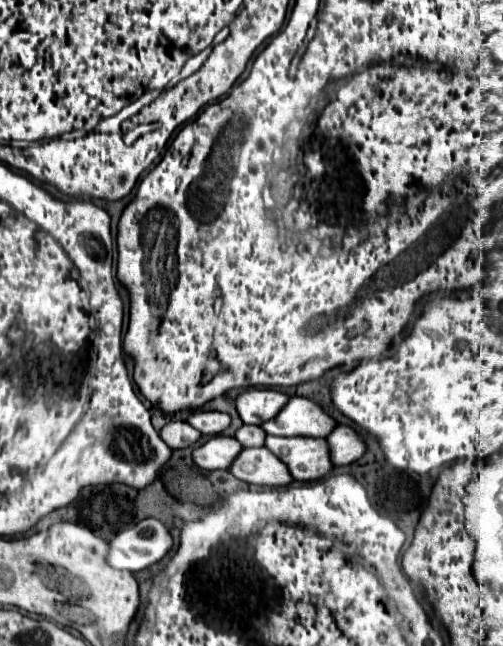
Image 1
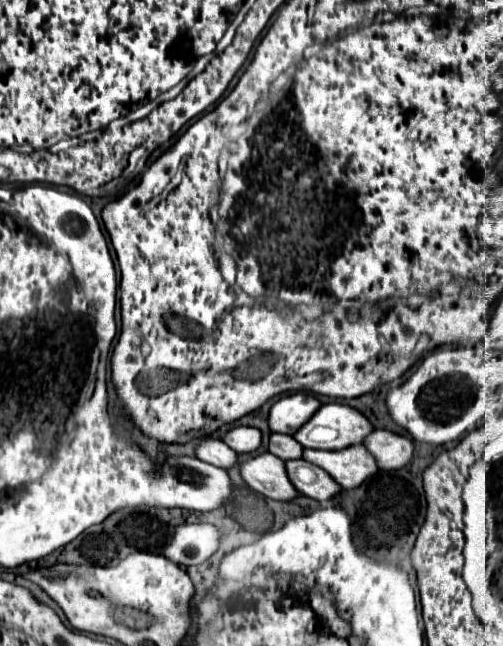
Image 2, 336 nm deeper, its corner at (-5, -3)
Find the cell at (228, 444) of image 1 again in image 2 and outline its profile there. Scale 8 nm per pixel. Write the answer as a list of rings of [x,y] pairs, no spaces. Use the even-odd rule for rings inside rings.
[[[269,452],[241,462],[241,474],[255,492],[271,500],[287,502],[299,496],[297,488],[287,476],[285,462]]]

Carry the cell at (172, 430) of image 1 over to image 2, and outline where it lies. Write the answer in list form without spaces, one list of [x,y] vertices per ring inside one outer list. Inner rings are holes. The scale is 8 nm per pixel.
[[[207,438],[197,446],[197,458],[225,470],[239,464],[239,454],[231,450],[225,442],[213,440],[213,438]]]

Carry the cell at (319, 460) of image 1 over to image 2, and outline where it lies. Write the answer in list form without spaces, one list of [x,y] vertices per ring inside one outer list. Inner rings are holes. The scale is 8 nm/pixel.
[[[361,444],[343,450],[305,450],[303,458],[321,466],[345,490],[359,488],[369,476],[377,474],[379,466],[369,450]]]

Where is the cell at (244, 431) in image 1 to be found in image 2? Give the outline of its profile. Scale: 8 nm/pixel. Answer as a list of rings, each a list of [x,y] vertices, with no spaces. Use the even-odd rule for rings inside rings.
[[[271,434],[269,438],[269,452],[279,456],[281,460],[297,460],[303,458],[303,446],[293,436],[287,434]]]

